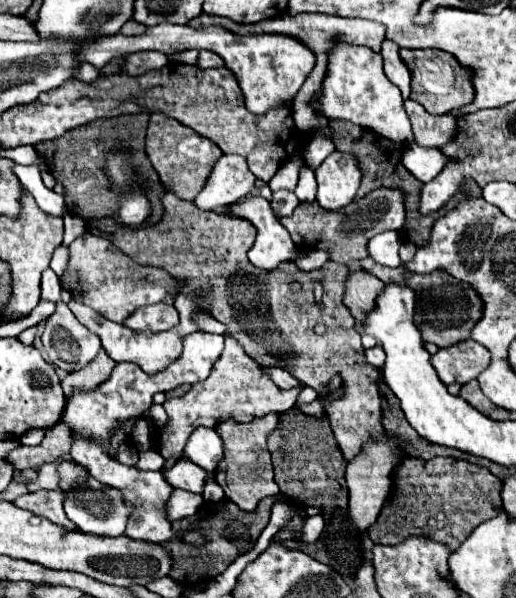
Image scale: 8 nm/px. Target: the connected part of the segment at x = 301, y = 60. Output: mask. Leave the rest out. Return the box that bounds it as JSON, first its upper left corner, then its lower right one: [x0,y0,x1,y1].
[70,22,316,114]

